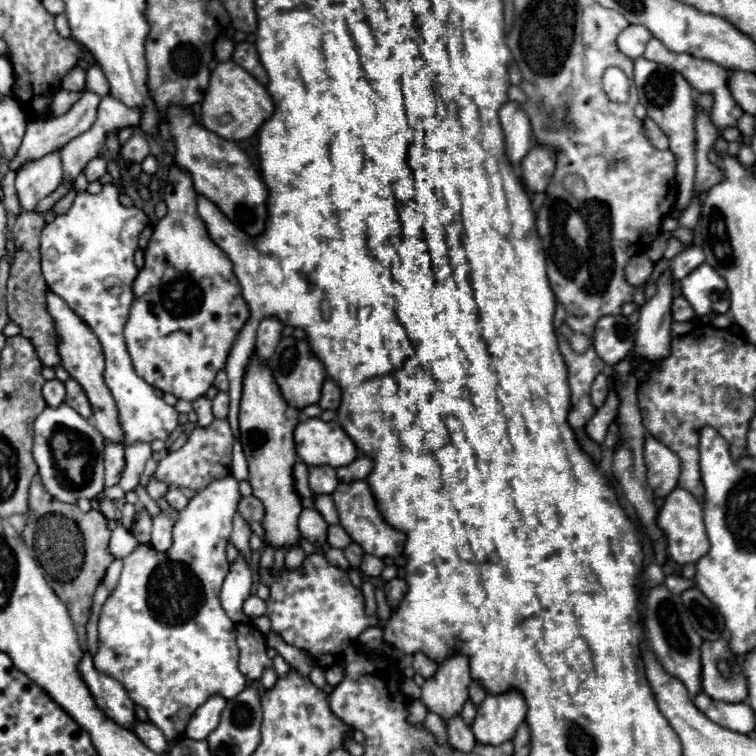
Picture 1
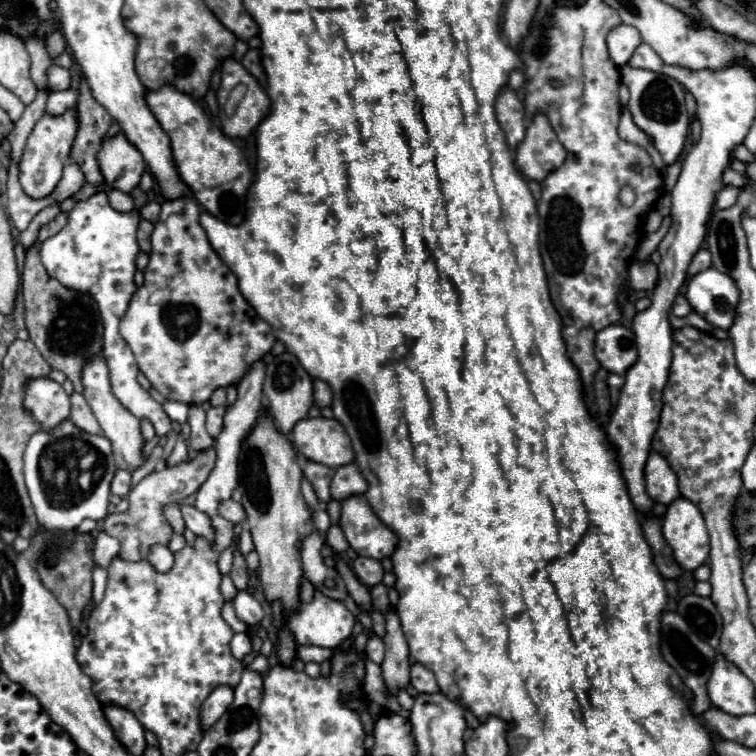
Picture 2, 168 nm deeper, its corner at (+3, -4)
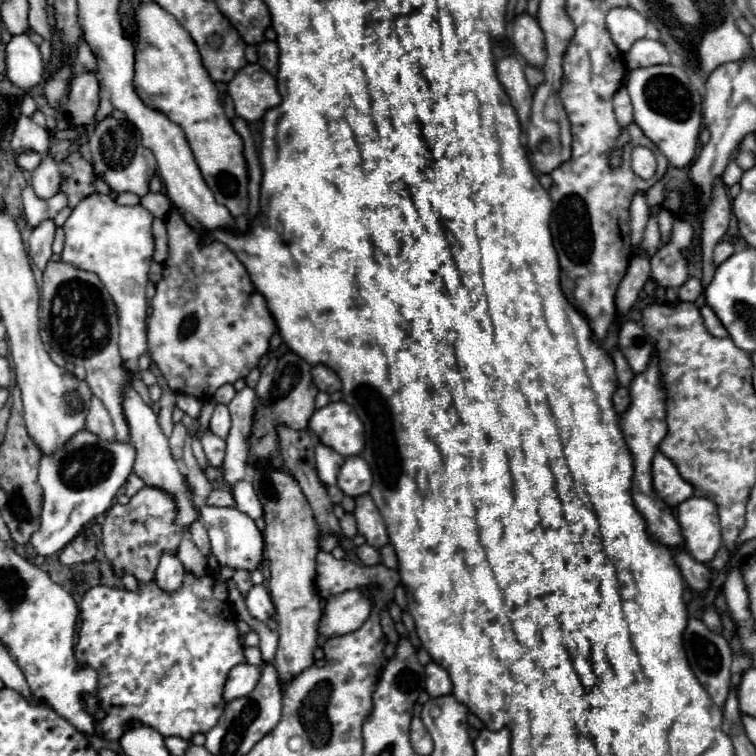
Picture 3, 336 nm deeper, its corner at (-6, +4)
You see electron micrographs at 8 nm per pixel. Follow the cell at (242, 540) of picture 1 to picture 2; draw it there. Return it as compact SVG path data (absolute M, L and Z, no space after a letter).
M235 548L233 552L233 566L231 566L231 578L237 590L245 590L247 588L247 580L249 580L249 572L247 572L247 562L245 556L241 554L239 548Z

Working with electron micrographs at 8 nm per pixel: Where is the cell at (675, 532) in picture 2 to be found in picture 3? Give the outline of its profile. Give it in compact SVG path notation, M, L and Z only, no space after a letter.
M692 496L676 508L676 518L682 528L686 552L702 564L710 562L722 546L716 504L712 500Z

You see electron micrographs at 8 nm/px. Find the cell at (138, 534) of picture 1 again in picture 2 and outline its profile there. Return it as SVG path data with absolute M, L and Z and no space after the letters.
M215 446L197 452L193 460L185 460L177 466L165 466L163 470L153 470L149 476L145 476L127 496L129 510L127 512L115 512L105 518L105 532L121 542L119 558L123 560L143 560L149 554L149 548L153 544L167 544L173 530L167 522L159 522L159 508L163 504L175 502L179 504L189 494L195 494L199 486L207 480L209 472L213 470L213 464L217 460Z

